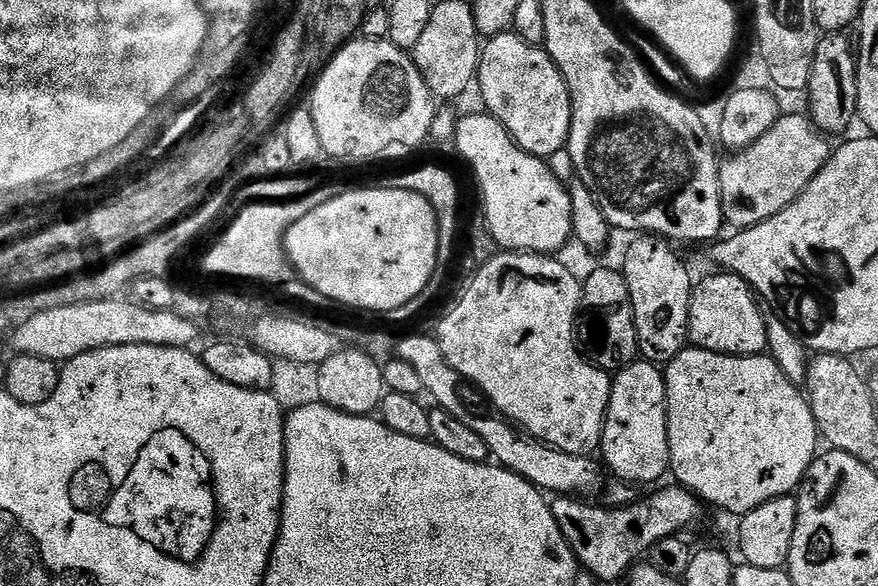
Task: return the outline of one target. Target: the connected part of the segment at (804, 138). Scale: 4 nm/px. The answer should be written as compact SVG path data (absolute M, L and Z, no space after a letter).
M807 115L783 116L774 122L774 126L758 138L748 148L739 149L732 156L733 160L724 160L720 166L720 197L724 210L725 221L733 224L733 229L743 230L753 228L778 214L786 206L794 203L806 190L806 186L826 166L826 162L832 156L833 145L828 145L829 137L821 132Z

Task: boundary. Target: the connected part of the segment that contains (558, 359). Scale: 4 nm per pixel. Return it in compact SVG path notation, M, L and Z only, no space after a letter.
M504 250L499 254L493 254L489 260L483 261L476 269L474 275L469 279L473 280L465 286L464 293L456 300L456 305L441 318L440 325L434 329L434 335L440 341L440 349L449 366L467 383L469 380L470 383L477 384L492 399L493 406L497 408L493 409L501 417L507 418L513 425L519 426L529 436L535 436L536 439L542 440L546 444L553 444L558 450L566 450L566 454L582 456L595 453L600 447L600 439L604 433L604 415L608 412L608 403L612 393L612 376L585 358L578 347L574 329L578 324L582 284L579 279L576 281L575 274L562 261L556 259L560 258L539 252L509 252Z

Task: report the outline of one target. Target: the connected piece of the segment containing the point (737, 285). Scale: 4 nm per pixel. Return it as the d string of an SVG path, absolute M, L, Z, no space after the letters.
M728 274L708 276L695 285L688 311L688 334L696 342L703 341L703 336L712 336L713 345L730 350L734 356L755 356L768 347L757 297L745 280Z

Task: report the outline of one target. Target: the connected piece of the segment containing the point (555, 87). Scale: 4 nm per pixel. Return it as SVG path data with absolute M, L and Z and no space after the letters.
M512 30L491 37L483 45L480 54L479 88L480 96L488 107L485 108L487 115L493 116L511 134L512 141L522 151L541 158L549 158L555 152L565 151L572 121L572 99L563 74L543 47L526 42Z

